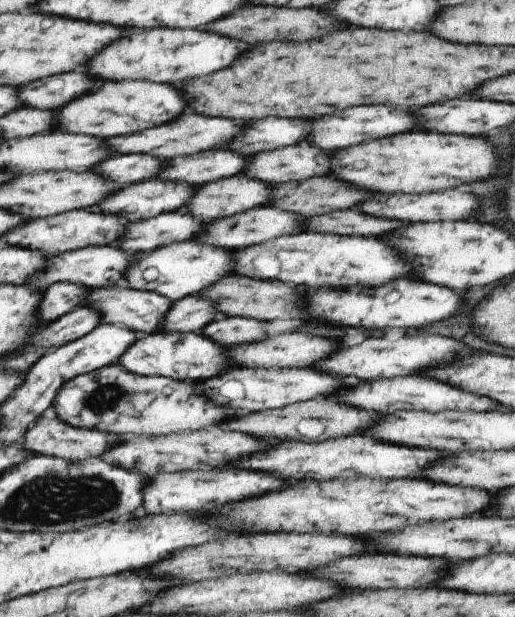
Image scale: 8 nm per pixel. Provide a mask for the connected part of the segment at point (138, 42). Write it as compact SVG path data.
M129 29L125 37L121 37L117 43L107 45L101 53L97 53L87 69L95 77L109 79L109 81L121 81L121 79L139 81L157 81L157 83L181 83L193 77L203 77L209 73L215 73L223 67L229 67L237 53L243 53L243 47L239 41L221 37L217 33L205 33L197 29L147 29L147 31L135 31Z

